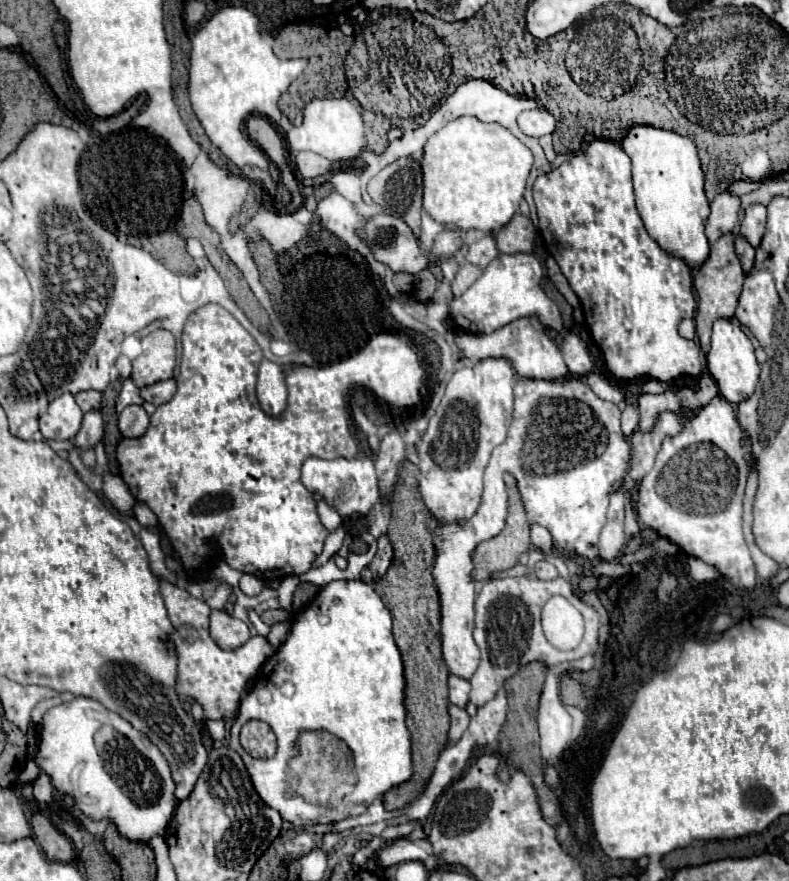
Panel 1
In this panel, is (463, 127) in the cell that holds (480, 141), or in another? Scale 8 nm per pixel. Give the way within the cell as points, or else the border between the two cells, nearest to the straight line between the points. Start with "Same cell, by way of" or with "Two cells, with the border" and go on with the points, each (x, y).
Same cell, by way of (471, 137)

